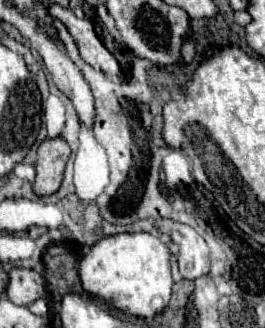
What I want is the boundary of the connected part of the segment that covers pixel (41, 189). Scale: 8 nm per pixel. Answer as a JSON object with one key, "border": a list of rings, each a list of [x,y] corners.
{"border":[[[63,138],[45,140],[37,150],[37,178],[33,192],[37,196],[51,196],[59,190],[63,180],[63,170],[69,160],[69,146]]]}

